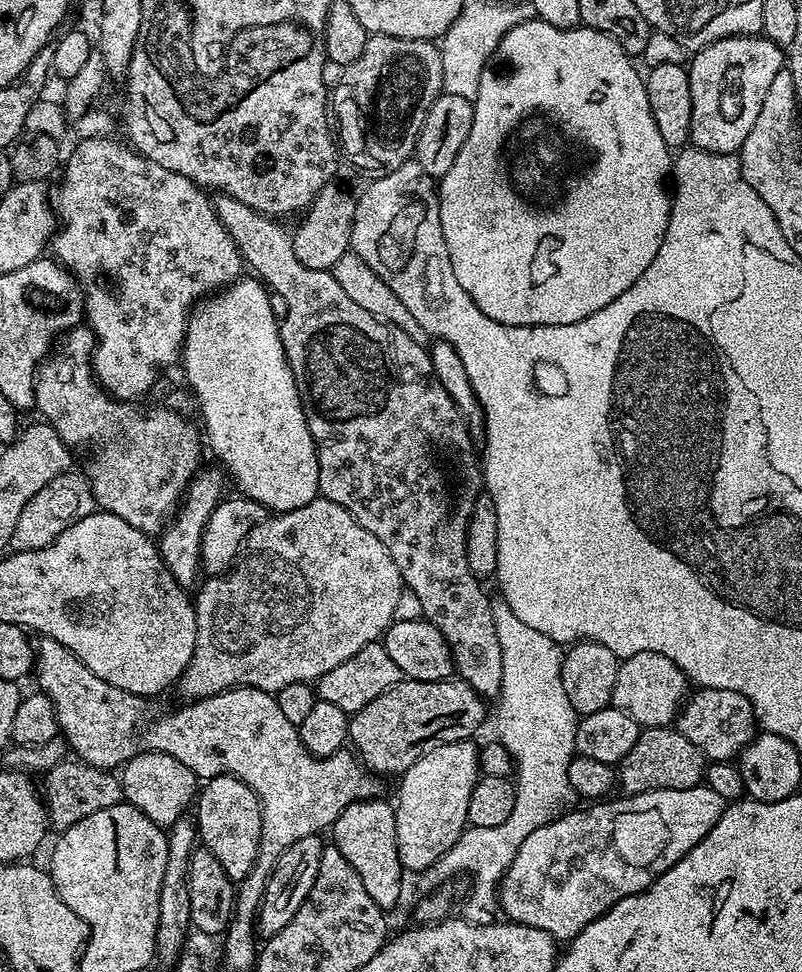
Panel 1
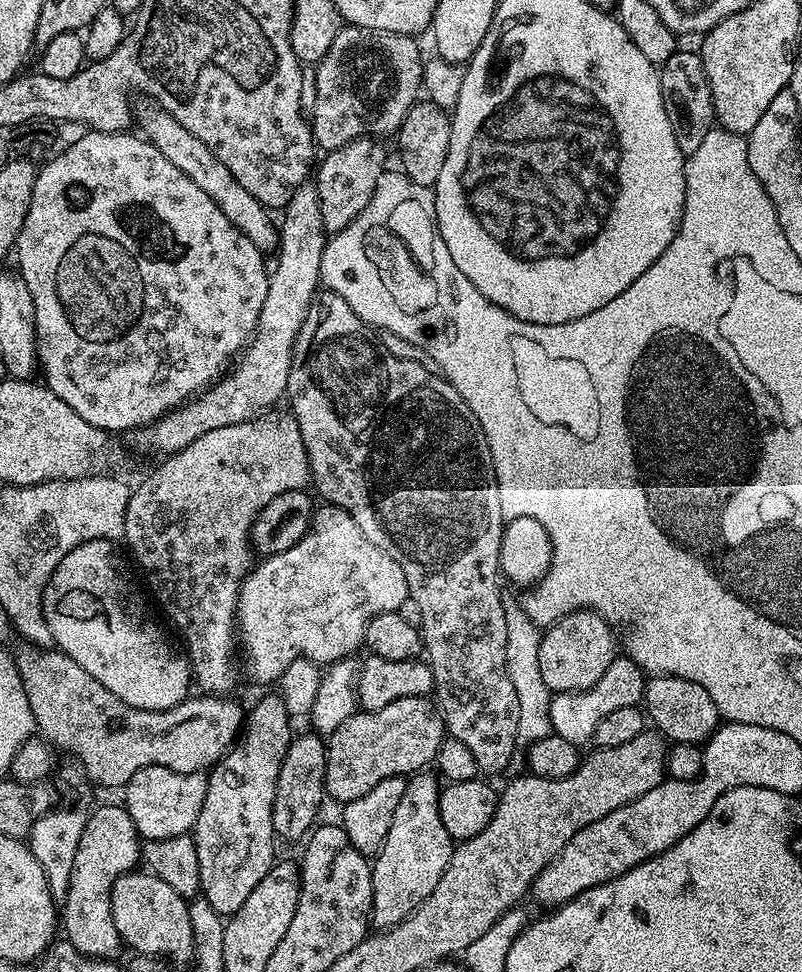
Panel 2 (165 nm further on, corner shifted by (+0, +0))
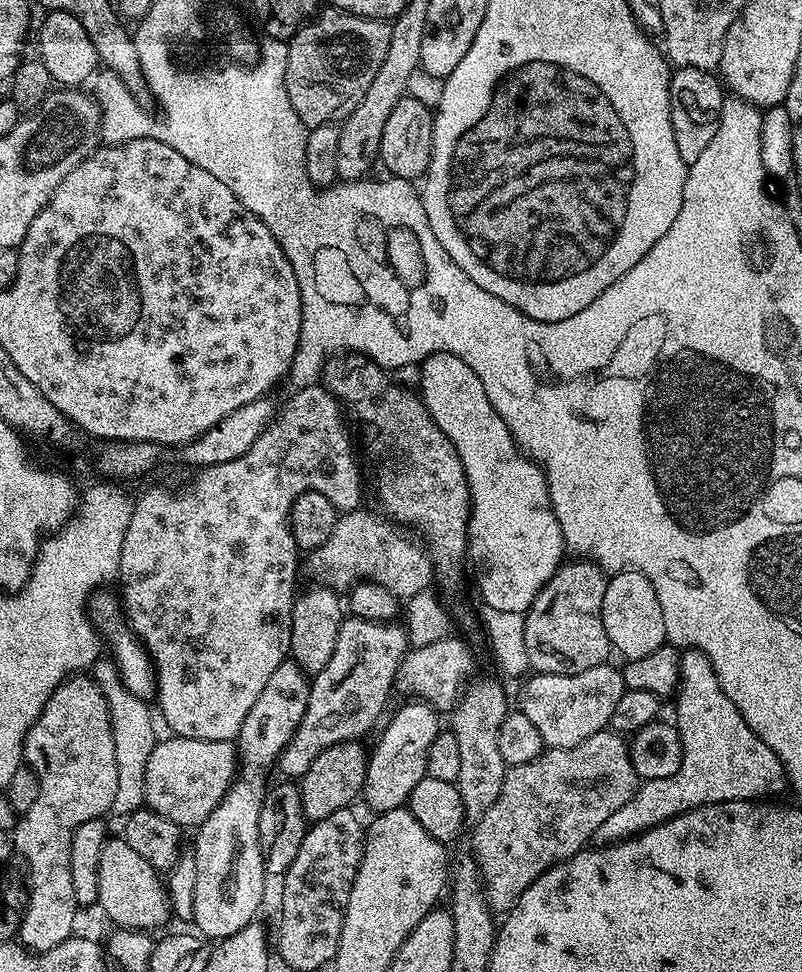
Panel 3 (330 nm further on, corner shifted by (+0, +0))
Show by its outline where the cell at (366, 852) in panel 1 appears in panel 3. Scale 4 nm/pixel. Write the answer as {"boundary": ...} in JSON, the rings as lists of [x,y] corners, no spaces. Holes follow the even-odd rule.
{"boundary":[[[404,702],[393,714],[376,749],[371,749],[366,766],[362,800],[373,808],[373,813],[389,812],[407,805],[414,786],[418,786],[426,774],[426,750],[430,750],[430,742],[434,742],[436,735],[442,731],[439,719],[441,717],[436,709],[423,702]]]}

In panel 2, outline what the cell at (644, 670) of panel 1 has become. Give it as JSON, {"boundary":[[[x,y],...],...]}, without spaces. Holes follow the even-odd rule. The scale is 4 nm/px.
{"boundary":[[[617,655],[614,662],[610,662],[610,670],[590,686],[590,690],[581,692],[558,692],[549,702],[549,718],[552,732],[562,737],[566,742],[577,746],[587,745],[591,741],[598,722],[611,714],[613,710],[622,710],[622,706],[637,706],[644,699],[645,673],[627,655]]]}

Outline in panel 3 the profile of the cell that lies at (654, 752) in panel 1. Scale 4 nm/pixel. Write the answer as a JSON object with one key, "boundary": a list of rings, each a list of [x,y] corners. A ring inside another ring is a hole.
{"boundary":[[[605,730],[586,738],[586,742],[578,742],[578,746],[573,748],[548,748],[541,756],[534,758],[534,762],[514,764],[505,771],[502,790],[498,794],[498,798],[494,798],[494,806],[490,806],[490,810],[486,810],[486,814],[481,820],[475,821],[473,828],[476,829],[472,832],[473,857],[471,856],[471,859],[475,863],[476,871],[480,873],[484,886],[484,897],[488,900],[488,907],[492,909],[493,913],[507,913],[508,909],[516,905],[516,899],[543,872],[549,872],[555,864],[561,864],[564,860],[569,860],[574,854],[584,851],[589,841],[595,837],[598,826],[602,826],[602,822],[606,822],[606,818],[610,818],[610,814],[614,814],[614,810],[622,810],[622,806],[626,806],[626,802],[630,802],[630,798],[635,794],[638,787],[638,777],[634,770],[634,762],[628,753],[629,747],[629,741],[621,733]]]}

